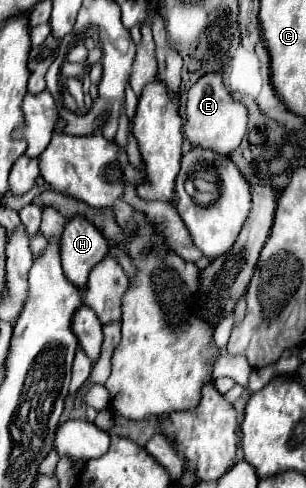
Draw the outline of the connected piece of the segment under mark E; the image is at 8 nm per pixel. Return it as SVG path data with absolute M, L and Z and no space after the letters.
M207 73L189 89L185 115L187 119L185 119L183 129L191 145L213 149L219 155L229 155L231 151L235 151L243 135L247 133L247 109L241 103L231 99L219 73Z

